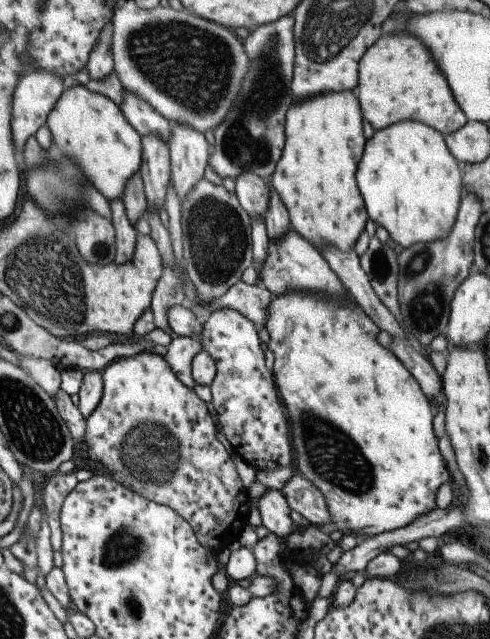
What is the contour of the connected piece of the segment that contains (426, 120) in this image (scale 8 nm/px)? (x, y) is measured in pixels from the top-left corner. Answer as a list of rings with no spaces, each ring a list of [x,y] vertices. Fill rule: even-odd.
[[[382,33],[363,53],[358,68],[357,102],[361,108],[361,118],[371,124],[373,130],[381,130],[395,122],[413,120],[446,135],[455,132],[467,121],[441,72],[437,70],[437,64],[429,58],[425,46],[409,38],[409,34],[389,36]]]

